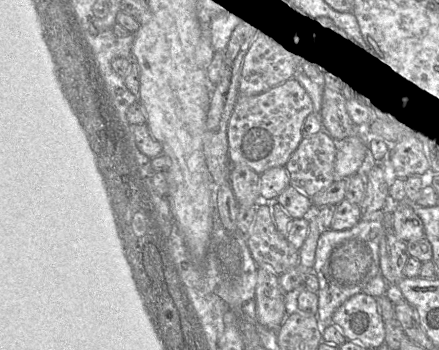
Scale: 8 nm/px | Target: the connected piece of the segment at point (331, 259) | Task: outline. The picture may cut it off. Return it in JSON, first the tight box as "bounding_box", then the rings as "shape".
{"bounding_box":[312,212,384,328],"shape":[[[384,212],[364,215],[352,228],[346,230],[323,230],[316,247],[315,263],[312,271],[319,281],[318,311],[316,318],[324,328],[332,324],[335,311],[350,297],[361,293],[366,284],[380,274],[378,228],[382,224]]]}

